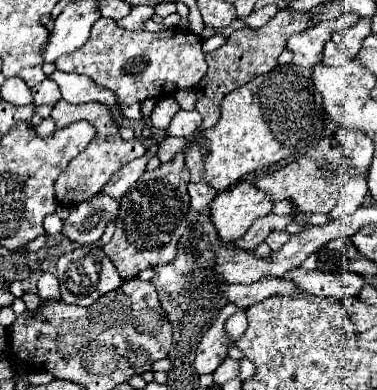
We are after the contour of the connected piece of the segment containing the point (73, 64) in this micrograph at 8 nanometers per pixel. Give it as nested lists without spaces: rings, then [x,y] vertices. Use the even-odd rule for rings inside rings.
[[[102,17],[94,23],[90,39],[80,49],[56,59],[56,69],[88,75],[98,85],[112,89],[122,105],[132,105],[144,99],[172,95],[180,89],[194,89],[208,67],[202,39],[190,33],[190,29],[170,27],[158,33],[128,31],[118,27],[114,19]]]

